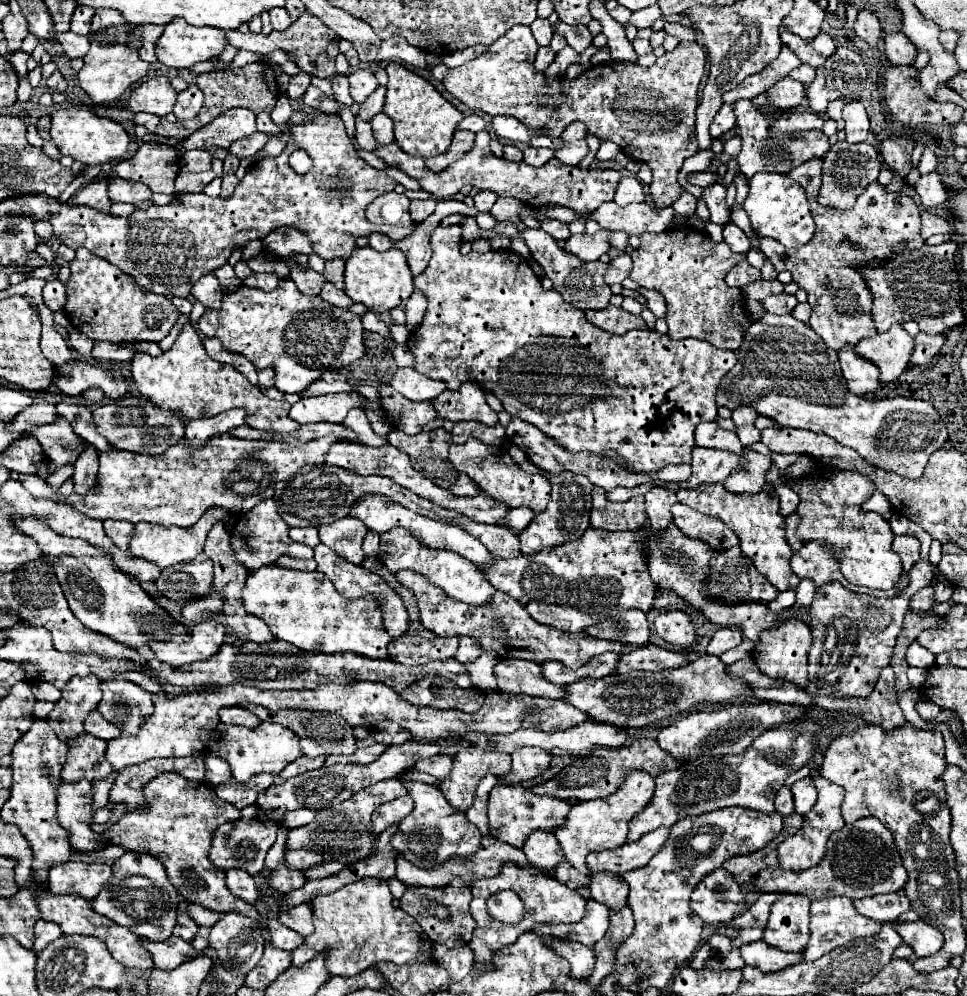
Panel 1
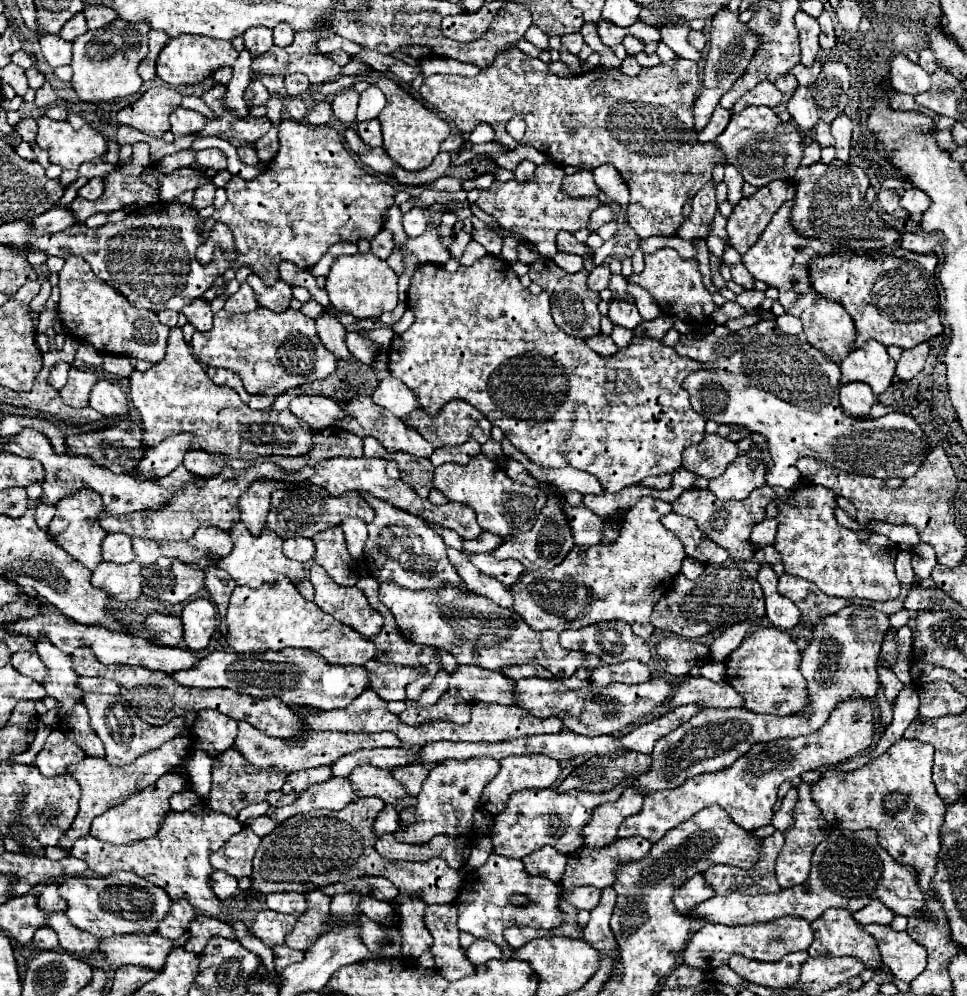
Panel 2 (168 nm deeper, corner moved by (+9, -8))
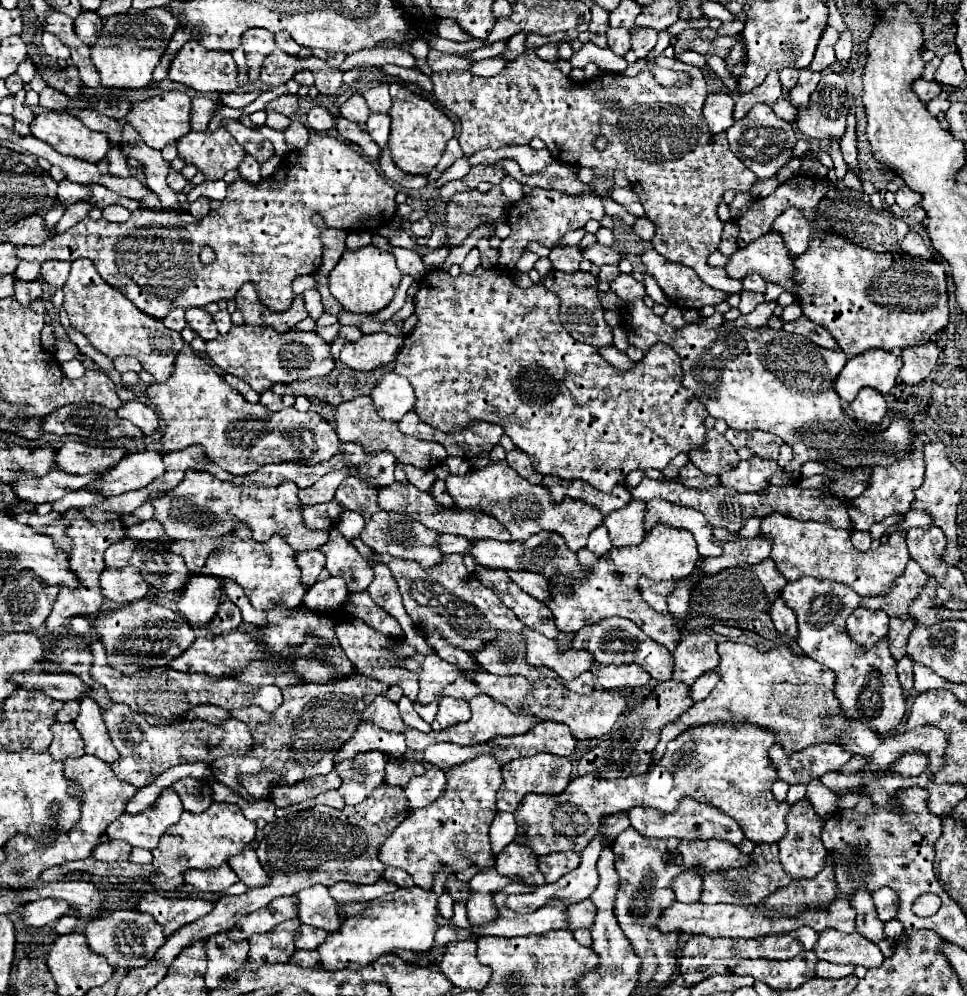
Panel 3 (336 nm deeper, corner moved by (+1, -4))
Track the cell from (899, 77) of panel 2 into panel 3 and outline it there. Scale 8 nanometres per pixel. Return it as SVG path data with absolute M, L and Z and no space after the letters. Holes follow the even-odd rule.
M918 78L918 80L912 82L912 90L918 94L918 98L920 98L922 102L928 102L928 100L936 98L936 96L942 92L942 86L940 86L936 80L928 82L928 80L924 80L924 78Z

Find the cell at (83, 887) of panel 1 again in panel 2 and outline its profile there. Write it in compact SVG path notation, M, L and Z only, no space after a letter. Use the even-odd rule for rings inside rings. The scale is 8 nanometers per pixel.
M44 884L44 886L40 886L38 904L40 904L40 910L44 910L48 914L50 912L66 912L66 904L60 898L58 884Z

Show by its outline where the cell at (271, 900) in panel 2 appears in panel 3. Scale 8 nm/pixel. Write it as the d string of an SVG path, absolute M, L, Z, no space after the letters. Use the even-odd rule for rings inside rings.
M312 886L296 894L298 896L298 918L302 924L336 932L340 928L338 902L328 894L324 886Z

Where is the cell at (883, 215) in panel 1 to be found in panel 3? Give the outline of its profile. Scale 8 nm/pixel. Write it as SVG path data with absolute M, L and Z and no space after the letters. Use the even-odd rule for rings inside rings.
M768 232L760 236L760 240L754 240L746 248L740 248L726 264L726 272L736 280L758 272L766 282L780 284L786 292L798 298L798 282L794 280L794 258L778 232Z

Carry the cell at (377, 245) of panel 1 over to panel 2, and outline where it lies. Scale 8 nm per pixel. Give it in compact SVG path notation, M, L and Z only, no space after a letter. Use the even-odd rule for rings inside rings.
M382 228L382 230L376 234L376 238L370 242L370 246L372 246L372 252L374 252L378 258L386 260L386 258L392 254L392 250L394 250L394 236L392 236L392 232L386 230L386 228Z

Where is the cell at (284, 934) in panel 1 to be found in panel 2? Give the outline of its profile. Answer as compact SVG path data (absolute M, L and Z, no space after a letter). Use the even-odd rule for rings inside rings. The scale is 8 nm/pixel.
M286 944L276 946L272 952L274 952L274 964L276 964L276 970L278 970L278 972L282 972L288 964L300 962L302 956L304 956L304 952L300 952L300 950L292 950L292 948L288 948Z

